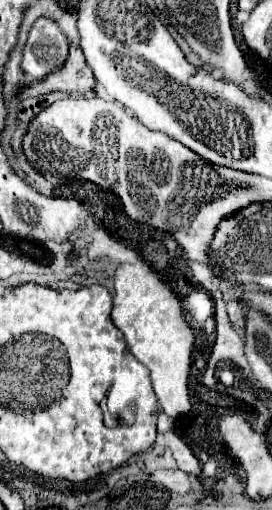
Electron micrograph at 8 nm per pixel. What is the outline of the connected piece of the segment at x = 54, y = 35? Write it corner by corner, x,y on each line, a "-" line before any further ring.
40,17
30,27
30,39
22,53
22,71
30,81
46,77
68,57
68,39
48,17

